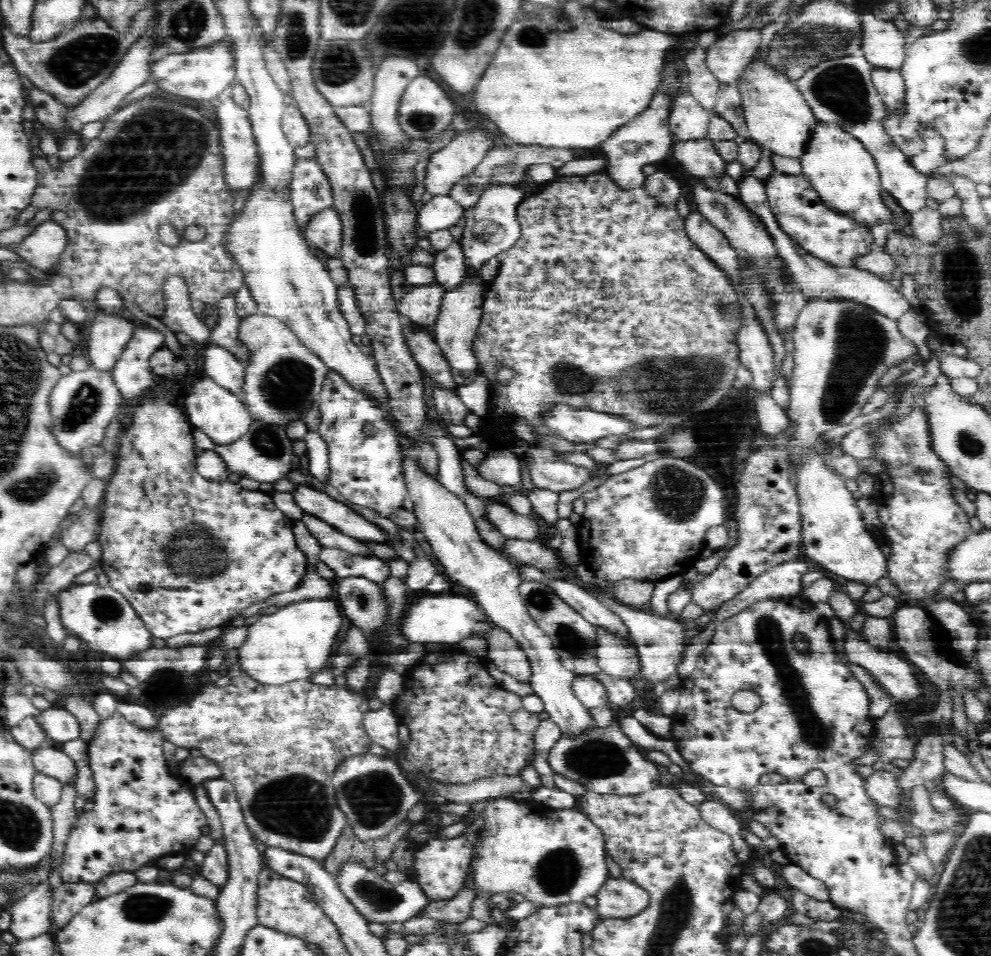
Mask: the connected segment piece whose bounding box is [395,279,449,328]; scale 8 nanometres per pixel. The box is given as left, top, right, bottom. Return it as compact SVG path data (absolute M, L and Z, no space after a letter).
M434 279L420 286L413 286L412 291L406 293L395 305L400 313L424 328L436 322L448 291L444 283Z

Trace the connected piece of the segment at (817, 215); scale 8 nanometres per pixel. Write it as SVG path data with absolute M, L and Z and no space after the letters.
M776 172L765 187L769 206L782 229L786 229L812 255L835 265L851 265L849 260L853 256L864 255L867 246L873 242L870 230L857 226L853 219L828 211L802 175L786 176Z

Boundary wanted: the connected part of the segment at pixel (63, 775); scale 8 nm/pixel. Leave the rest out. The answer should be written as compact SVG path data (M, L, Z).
M48 742L33 756L37 772L43 772L64 786L72 786L78 780L78 763L59 745Z

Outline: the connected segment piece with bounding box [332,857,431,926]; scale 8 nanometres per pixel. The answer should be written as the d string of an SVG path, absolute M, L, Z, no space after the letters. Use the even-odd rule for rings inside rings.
M352 857L342 862L332 875L335 885L342 891L344 898L352 903L352 906L355 906L364 920L370 924L380 924L380 926L403 924L430 906L431 901L415 882L405 880L392 884L374 869Z

